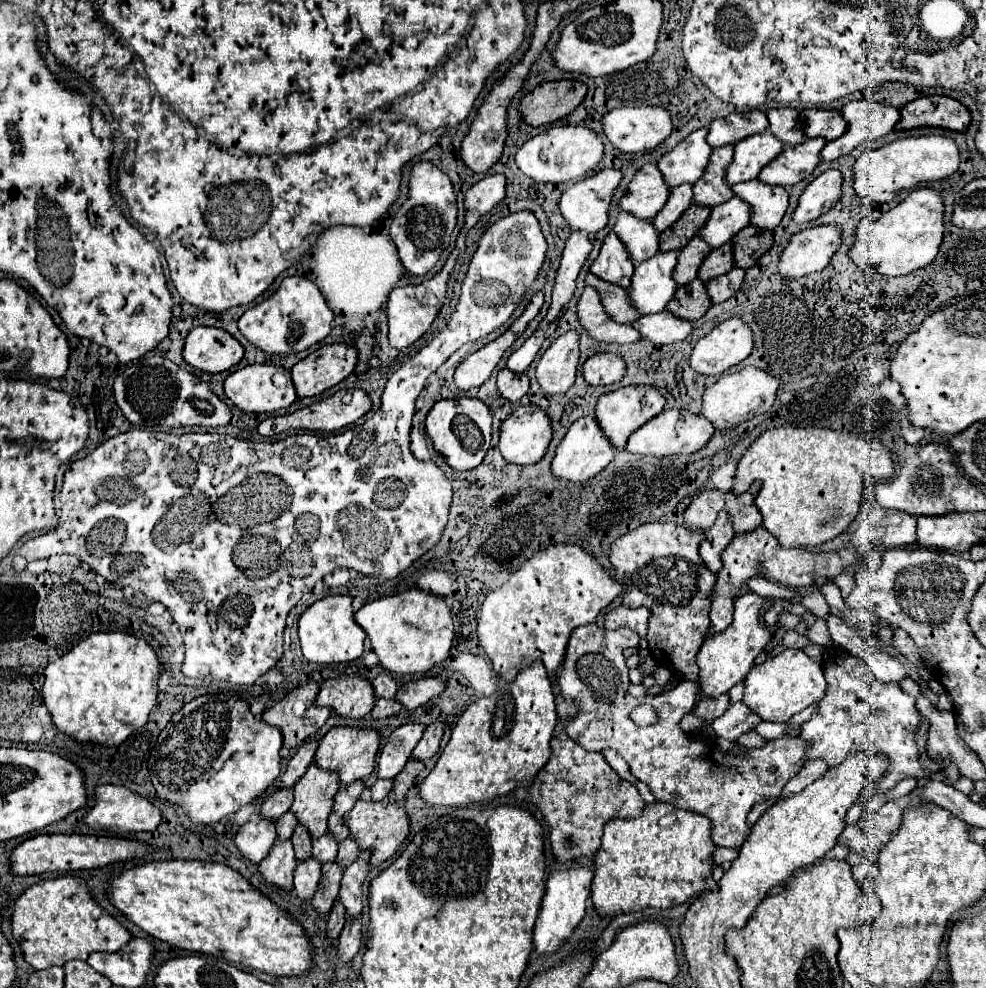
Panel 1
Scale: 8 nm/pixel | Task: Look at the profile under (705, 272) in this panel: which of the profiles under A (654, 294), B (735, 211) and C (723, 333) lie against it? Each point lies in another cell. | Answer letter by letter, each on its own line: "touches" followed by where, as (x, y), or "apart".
A: apart
B: touches (722, 244)
C: apart

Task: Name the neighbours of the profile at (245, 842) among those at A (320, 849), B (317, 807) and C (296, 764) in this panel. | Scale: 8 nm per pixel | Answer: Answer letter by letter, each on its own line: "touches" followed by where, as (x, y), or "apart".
A: apart
B: apart
C: apart

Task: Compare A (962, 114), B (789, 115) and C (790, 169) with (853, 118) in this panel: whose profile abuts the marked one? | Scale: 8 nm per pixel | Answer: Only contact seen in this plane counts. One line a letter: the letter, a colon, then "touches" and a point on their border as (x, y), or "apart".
A: touches (900, 117)
B: apart
C: touches (821, 150)

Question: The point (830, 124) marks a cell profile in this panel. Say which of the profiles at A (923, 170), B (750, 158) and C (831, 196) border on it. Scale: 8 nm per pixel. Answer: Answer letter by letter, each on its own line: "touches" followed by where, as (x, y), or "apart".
A: apart
B: apart
C: apart

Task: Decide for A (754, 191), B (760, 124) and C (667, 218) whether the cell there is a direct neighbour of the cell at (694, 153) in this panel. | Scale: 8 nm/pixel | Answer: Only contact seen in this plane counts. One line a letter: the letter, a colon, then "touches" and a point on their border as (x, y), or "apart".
A: apart
B: touches (707, 139)
C: touches (682, 184)

